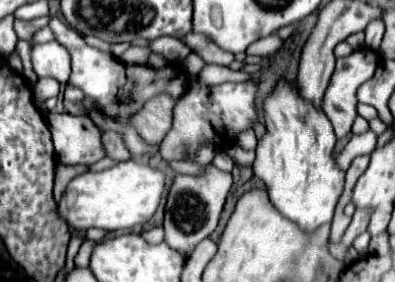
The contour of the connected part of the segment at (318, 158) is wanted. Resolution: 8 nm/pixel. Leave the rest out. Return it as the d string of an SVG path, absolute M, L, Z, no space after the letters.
M279 79L273 91L263 101L263 121L265 121L265 135L257 141L255 149L257 157L253 161L253 173L255 177L265 181L271 203L281 215L293 219L303 231L315 231L319 225L331 223L335 205L343 193L345 173L335 165L331 155L335 147L335 133L327 115L321 109L315 109L315 105L307 105L307 101L303 101L303 97L295 93L295 83Z

